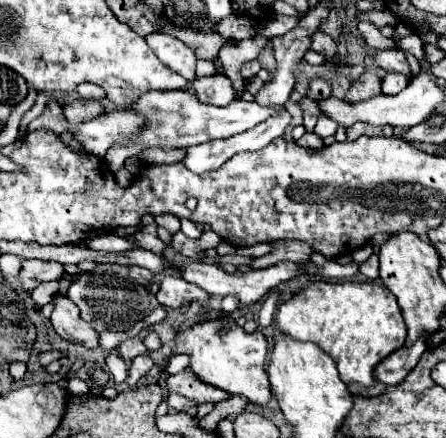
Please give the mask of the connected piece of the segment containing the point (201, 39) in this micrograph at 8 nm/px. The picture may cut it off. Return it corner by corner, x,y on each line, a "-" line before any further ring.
163,17
163,25
159,25
159,33
177,37
195,51
197,59
205,59
205,61
217,61
217,51
221,49
223,43
227,43
227,39
223,39
219,33
199,33
195,29
179,29
165,17

